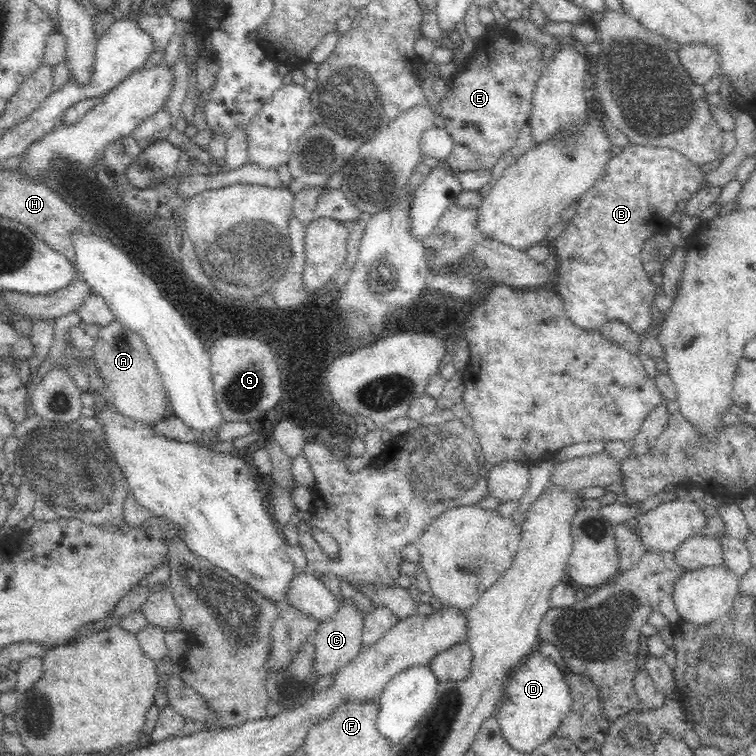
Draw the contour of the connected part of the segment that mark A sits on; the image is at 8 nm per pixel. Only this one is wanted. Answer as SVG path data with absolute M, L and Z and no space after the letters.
M114 320L100 327L98 340L91 352L98 365L100 379L104 381L106 395L116 407L116 413L144 424L159 423L170 415L167 393L164 391L156 363L144 339L137 332L132 332Z

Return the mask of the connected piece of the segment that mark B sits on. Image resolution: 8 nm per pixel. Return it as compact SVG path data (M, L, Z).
M628 143L623 147L623 151L619 155L612 156L612 158L608 160L602 176L596 180L590 190L587 190L579 198L575 215L572 220L567 223L564 232L553 240L554 250L556 250L556 260L558 260L554 290L563 298L564 310L570 322L573 322L576 326L584 330L594 330L602 326L606 321L618 319L638 334L645 334L651 329L654 329L654 326L659 320L659 313L654 308L653 300L656 293L660 290L660 286L654 285L654 283L650 281L651 275L646 273L642 268L640 251L646 240L653 238L653 236L665 236L667 234L667 230L672 228L668 217L677 210L676 203L680 202L680 200L690 201L690 198L692 198L695 192L704 187L704 178L706 178L706 173L701 171L700 166L694 162L690 162L683 154L671 148L642 146L640 144Z

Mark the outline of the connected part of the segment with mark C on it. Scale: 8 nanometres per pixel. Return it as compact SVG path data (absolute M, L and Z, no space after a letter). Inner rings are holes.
M339 597L338 612L330 618L324 620L316 627L316 632L313 638L315 646L314 654L314 670L318 676L328 676L332 672L337 672L344 664L348 664L350 660L356 658L360 653L363 644L362 631L366 613L362 612L358 605L355 605L350 599Z

